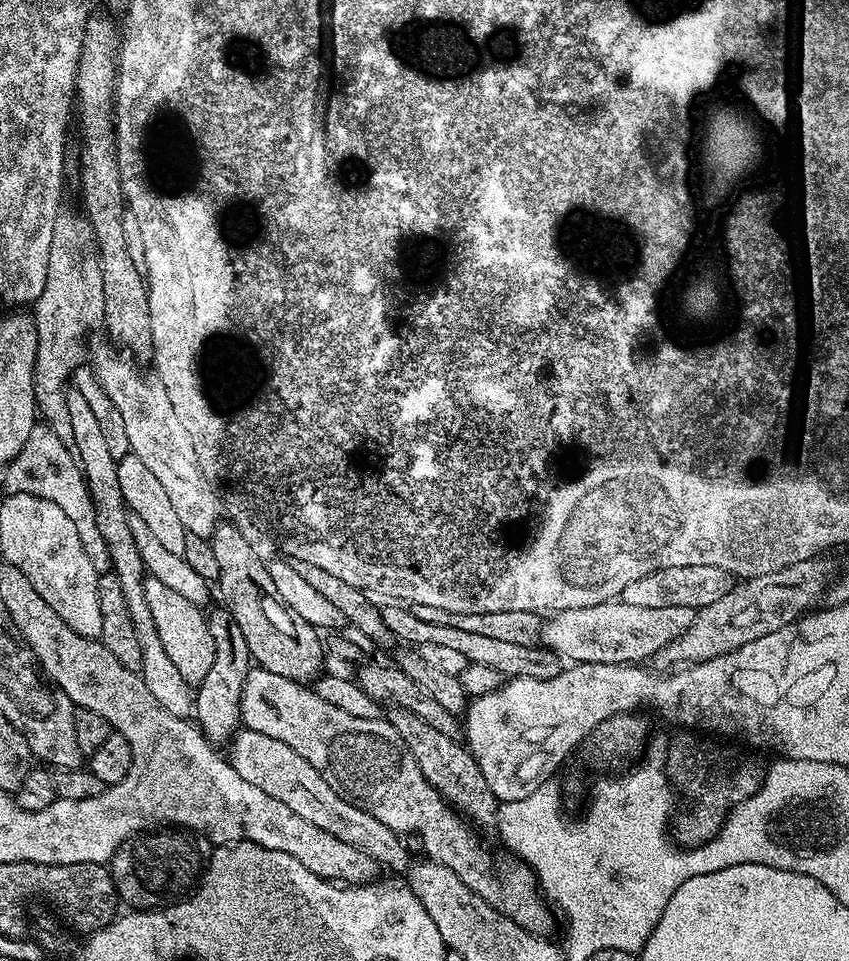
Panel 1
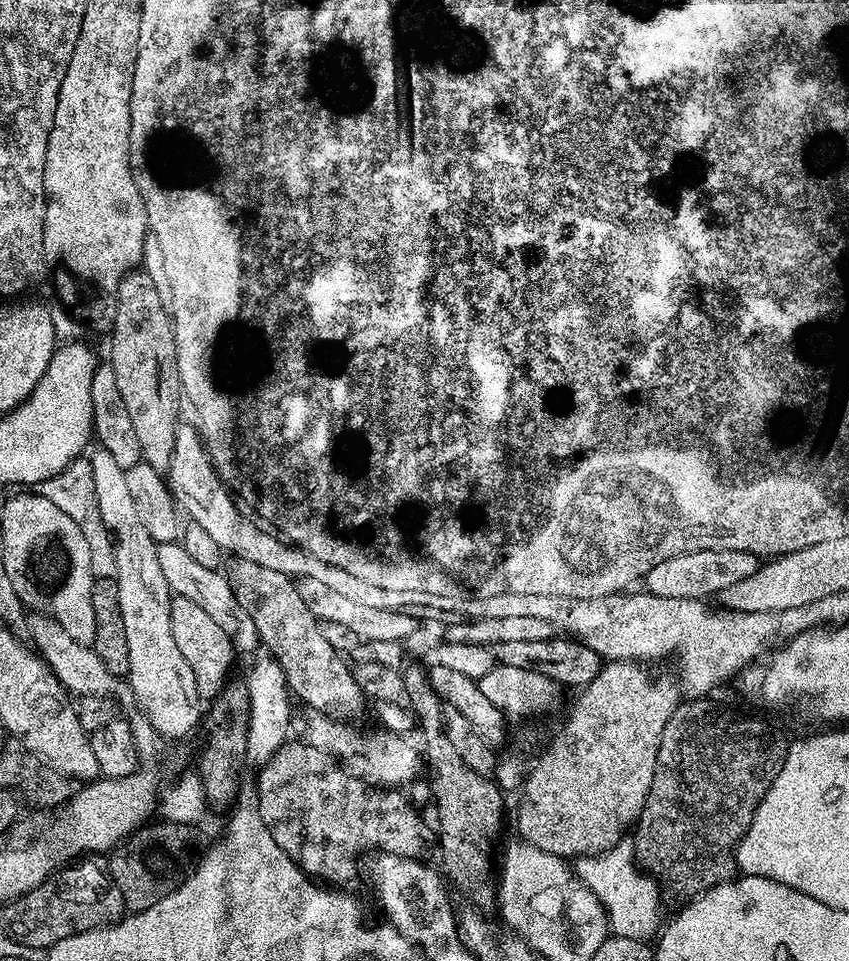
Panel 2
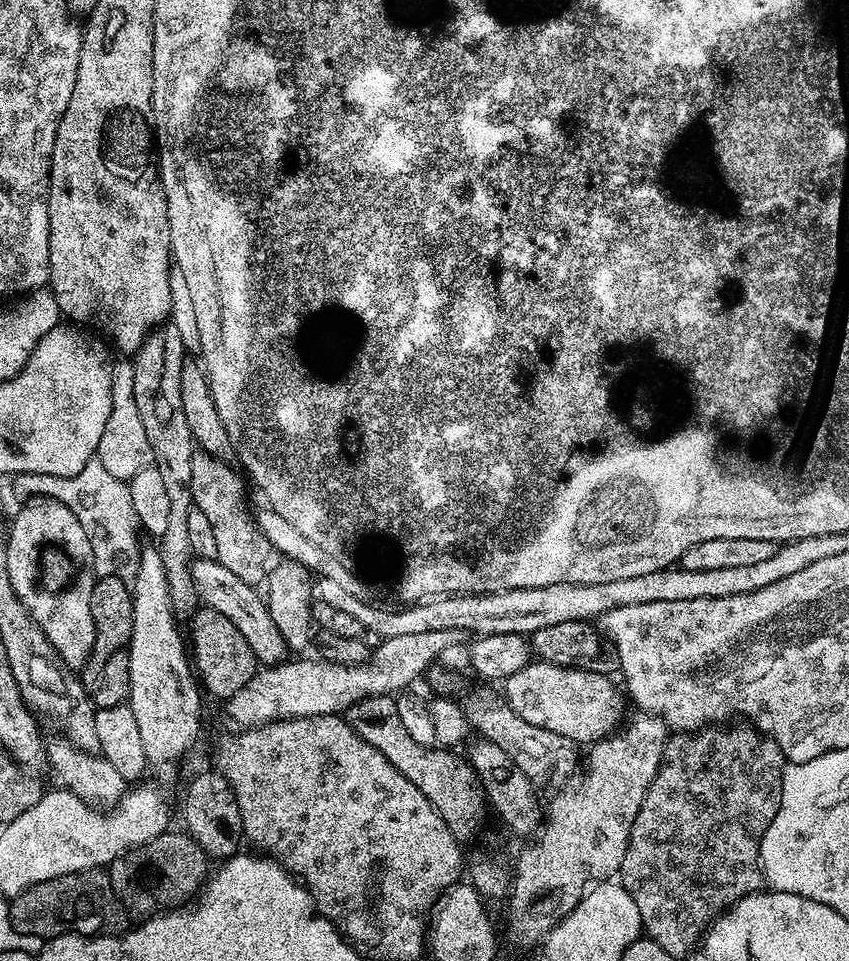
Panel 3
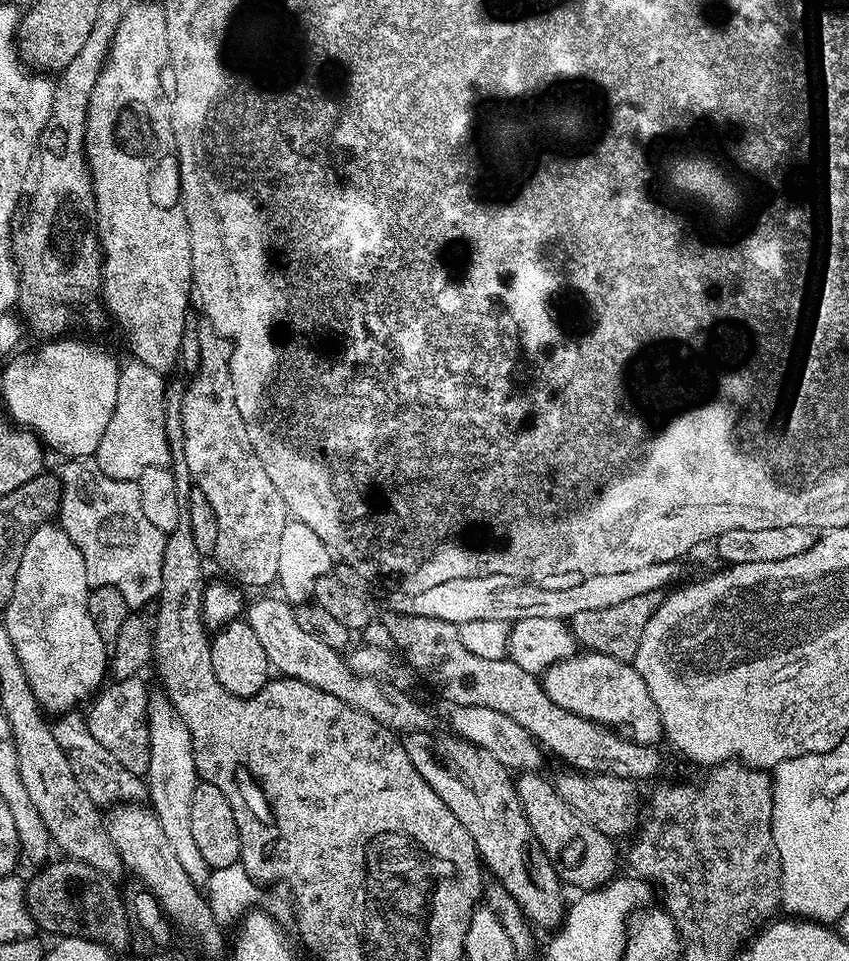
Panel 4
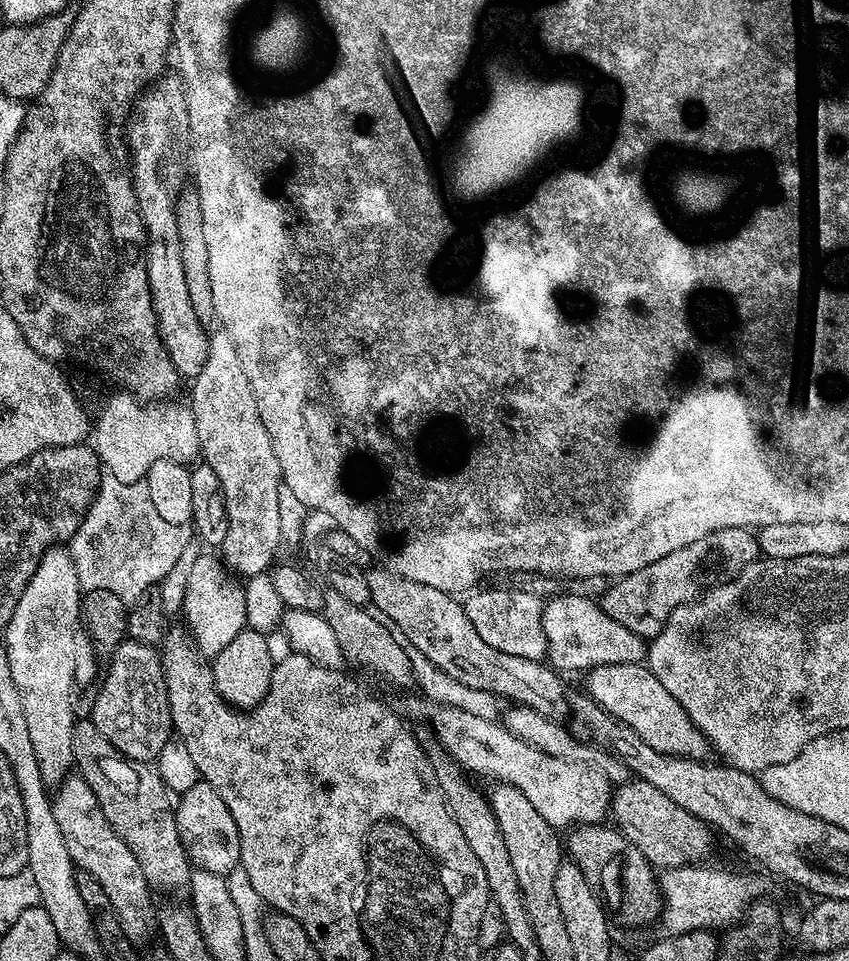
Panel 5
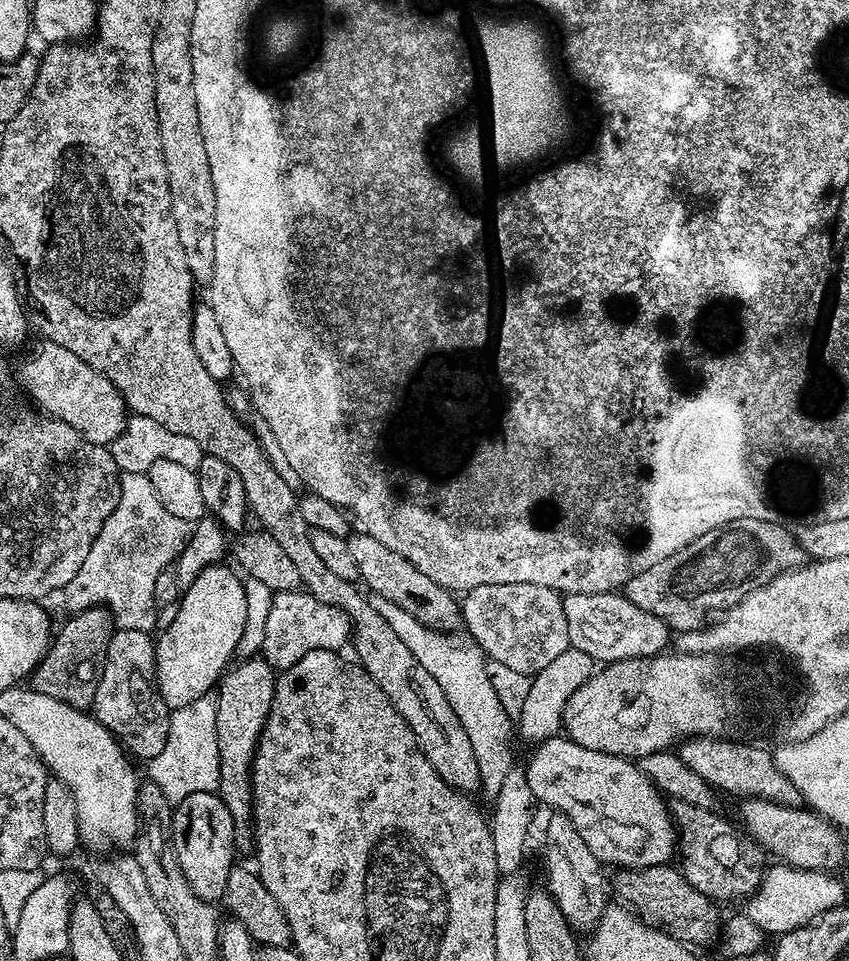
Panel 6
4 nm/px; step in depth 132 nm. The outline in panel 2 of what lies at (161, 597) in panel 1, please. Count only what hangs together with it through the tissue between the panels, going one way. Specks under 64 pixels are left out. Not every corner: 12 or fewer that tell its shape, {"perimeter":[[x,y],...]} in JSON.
{"perimeter":[[173,595],[170,631],[201,701],[233,675],[236,647],[210,614]]}

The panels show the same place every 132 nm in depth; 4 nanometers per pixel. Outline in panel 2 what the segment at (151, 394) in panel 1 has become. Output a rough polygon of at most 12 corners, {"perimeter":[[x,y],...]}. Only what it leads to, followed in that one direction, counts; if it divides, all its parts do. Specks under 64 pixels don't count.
{"perimeter":[[176,429],[166,473],[179,511],[225,553],[398,612],[434,598],[385,590],[261,526],[221,480],[199,431]]}

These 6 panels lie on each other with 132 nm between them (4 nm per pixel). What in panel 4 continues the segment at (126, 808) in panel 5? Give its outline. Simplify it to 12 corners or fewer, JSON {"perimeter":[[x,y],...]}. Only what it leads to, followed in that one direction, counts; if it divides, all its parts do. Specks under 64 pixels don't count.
{"perimeter":[[73,710],[50,724],[97,806],[143,801],[130,774]]}

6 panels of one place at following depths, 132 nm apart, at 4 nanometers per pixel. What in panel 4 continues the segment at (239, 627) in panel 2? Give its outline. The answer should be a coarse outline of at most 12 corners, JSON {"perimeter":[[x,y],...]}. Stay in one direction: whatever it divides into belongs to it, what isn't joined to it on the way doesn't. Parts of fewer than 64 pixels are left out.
{"perimeter":[[293,605],[246,608],[269,665],[370,714],[397,734],[423,732],[427,710],[302,630]]}

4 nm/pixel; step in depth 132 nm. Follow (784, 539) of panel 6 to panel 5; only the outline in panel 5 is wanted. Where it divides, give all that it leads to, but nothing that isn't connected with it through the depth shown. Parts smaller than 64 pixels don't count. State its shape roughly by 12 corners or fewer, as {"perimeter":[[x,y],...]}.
{"perimeter":[[746,528],[714,530],[609,583],[601,610],[651,638],[680,604],[759,556]]}

